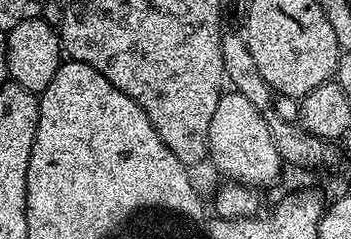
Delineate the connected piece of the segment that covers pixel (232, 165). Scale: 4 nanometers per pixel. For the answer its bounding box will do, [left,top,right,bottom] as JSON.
[207,92,285,188]

